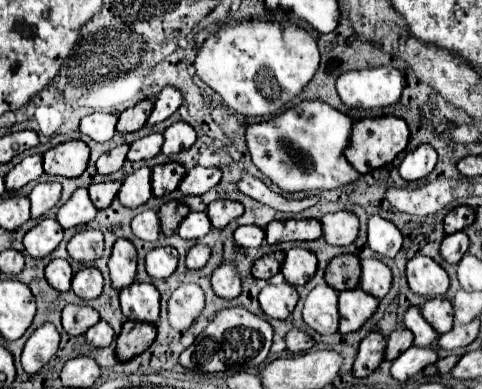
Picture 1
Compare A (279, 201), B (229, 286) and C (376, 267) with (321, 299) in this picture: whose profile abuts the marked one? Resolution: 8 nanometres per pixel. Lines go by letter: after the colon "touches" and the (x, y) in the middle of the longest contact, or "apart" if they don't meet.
A: apart
B: apart
C: apart

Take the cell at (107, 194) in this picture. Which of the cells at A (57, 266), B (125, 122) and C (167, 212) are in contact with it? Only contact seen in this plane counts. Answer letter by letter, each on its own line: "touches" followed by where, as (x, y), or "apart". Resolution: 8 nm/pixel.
A: apart
B: apart
C: apart

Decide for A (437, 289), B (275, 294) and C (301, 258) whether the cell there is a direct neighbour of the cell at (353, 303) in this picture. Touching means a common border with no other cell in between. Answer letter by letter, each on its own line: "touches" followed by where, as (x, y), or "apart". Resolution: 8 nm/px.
A: apart
B: apart
C: apart

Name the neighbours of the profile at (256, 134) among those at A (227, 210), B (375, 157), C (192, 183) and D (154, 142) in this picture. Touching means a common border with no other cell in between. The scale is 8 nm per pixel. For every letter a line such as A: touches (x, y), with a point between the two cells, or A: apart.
A: apart
B: touches (346, 147)
C: apart
D: apart

